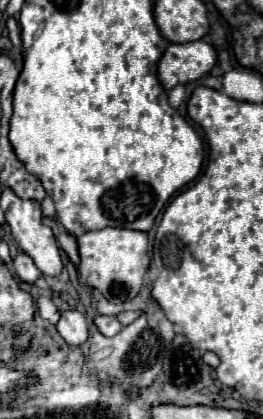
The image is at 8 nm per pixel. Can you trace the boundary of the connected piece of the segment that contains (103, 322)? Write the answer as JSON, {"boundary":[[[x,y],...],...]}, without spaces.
{"boundary":[[[97,314],[93,322],[95,322],[97,330],[99,330],[103,336],[115,336],[115,334],[121,330],[121,324],[117,322],[115,316],[103,316],[103,314]]]}

